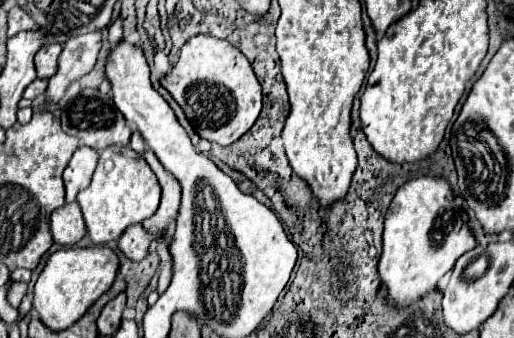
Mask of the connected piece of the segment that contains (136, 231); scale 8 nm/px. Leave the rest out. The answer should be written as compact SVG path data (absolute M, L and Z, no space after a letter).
M133 224L119 238L119 248L127 258L143 260L149 252L151 242L153 242L151 238L153 238L153 234L149 230L145 230L141 224Z

